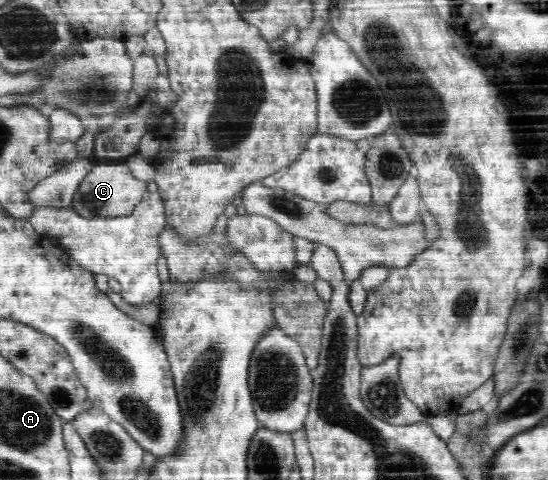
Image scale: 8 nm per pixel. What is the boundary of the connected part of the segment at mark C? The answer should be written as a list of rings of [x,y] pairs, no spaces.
[[[123,163],[93,164],[84,174],[83,180],[80,180],[70,210],[87,218],[128,216],[147,192],[147,182],[135,178]]]

